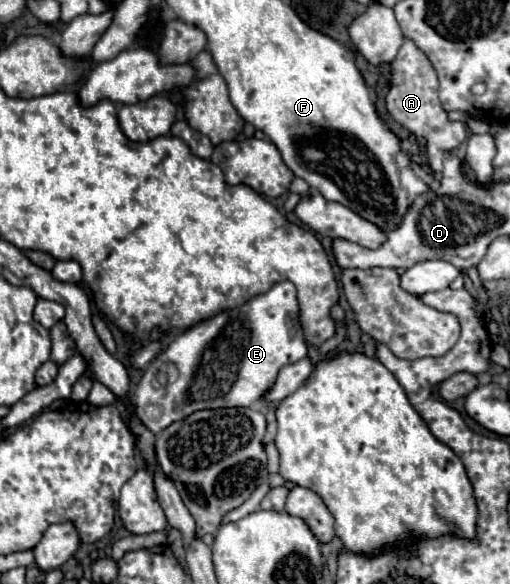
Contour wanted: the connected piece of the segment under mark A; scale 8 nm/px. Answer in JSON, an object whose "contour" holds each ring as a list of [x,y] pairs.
{"contour":[[[405,39],[401,45],[395,61],[391,63],[391,91],[387,93],[387,109],[393,115],[397,123],[401,123],[405,129],[415,133],[425,141],[425,153],[429,159],[429,167],[439,173],[443,169],[443,153],[459,147],[467,139],[467,127],[459,121],[449,121],[447,111],[443,111],[439,97],[437,97],[437,73],[425,53],[417,49],[417,45],[411,39]]]}

